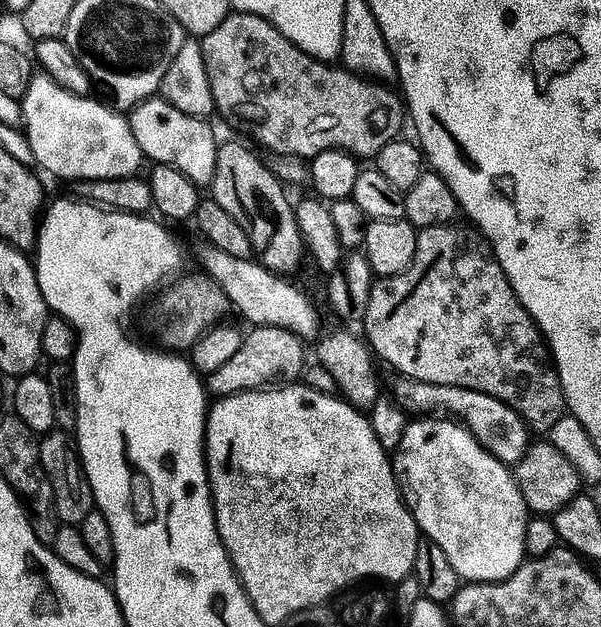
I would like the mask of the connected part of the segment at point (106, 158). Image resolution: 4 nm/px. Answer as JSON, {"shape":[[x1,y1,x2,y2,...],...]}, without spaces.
{"shape":[[46,73,34,76,21,106,22,126,33,156,49,174,84,183,130,179,140,174,139,166,145,163,145,156,134,139,130,122,114,106,106,107,95,97,69,93]]}

